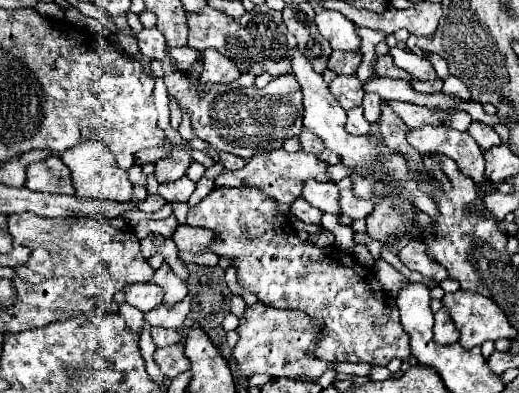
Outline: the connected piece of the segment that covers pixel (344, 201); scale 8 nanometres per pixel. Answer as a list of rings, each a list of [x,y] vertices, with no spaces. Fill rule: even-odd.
[[[342,190],[342,196],[340,196],[340,216],[348,216],[348,218],[356,220],[356,218],[364,218],[370,210],[372,210],[372,202],[370,200],[356,198],[352,194],[352,190]]]

